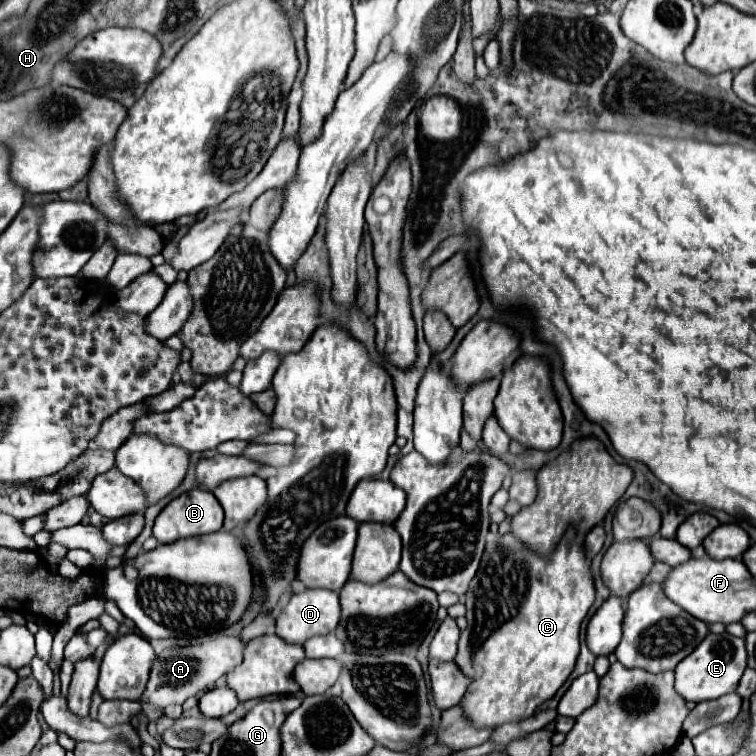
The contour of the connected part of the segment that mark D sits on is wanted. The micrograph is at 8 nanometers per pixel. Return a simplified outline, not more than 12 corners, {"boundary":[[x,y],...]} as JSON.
{"boundary":[[306,589],[290,597],[276,635],[302,645],[332,633],[338,593]]}

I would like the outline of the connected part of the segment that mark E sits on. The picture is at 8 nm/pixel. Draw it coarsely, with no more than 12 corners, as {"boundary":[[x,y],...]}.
{"boundary":[[710,633],[674,669],[686,701],[736,691],[744,639]]}

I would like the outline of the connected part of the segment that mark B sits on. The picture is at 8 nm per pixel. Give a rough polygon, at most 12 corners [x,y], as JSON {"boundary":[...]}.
{"boundary":[[192,489],[156,517],[154,537],[172,543],[222,529],[222,505]]}

